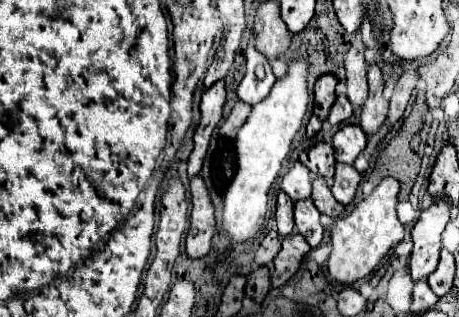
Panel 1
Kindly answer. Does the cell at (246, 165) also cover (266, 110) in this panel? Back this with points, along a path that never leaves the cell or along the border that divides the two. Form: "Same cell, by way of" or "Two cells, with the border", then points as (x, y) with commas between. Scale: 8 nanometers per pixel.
Same cell, by way of (259, 138)

